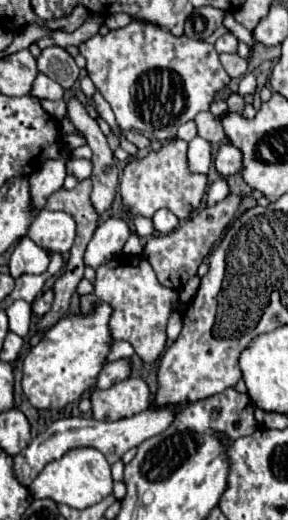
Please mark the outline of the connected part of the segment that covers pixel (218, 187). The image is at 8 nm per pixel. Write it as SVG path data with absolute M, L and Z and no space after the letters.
M220 178L220 180L216 180L216 182L210 186L210 190L208 190L208 194L206 194L206 204L208 204L208 206L214 206L214 204L222 202L228 194L230 194L228 184L226 184L224 178Z

